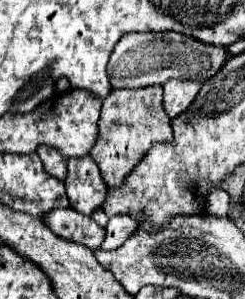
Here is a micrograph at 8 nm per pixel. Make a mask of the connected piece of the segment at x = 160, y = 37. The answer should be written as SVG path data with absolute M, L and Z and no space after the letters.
M174 31L168 33L128 33L124 35L108 61L108 79L112 87L148 87L148 85L164 85L168 79L190 79L190 81L206 81L220 71L226 63L228 53L226 47L204 45L188 35L180 35Z

